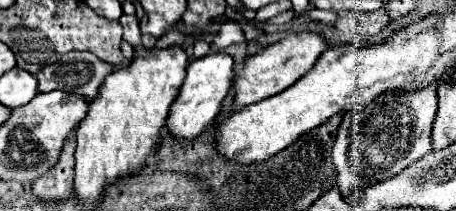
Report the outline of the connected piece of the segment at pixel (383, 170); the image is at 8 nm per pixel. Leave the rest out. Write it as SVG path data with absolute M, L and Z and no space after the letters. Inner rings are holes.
M437 83L413 93L389 91L361 111L347 111L333 145L337 175L361 175L359 185L379 183L401 173L405 167L431 151L431 123L437 113ZM361 137L365 147L361 151Z

